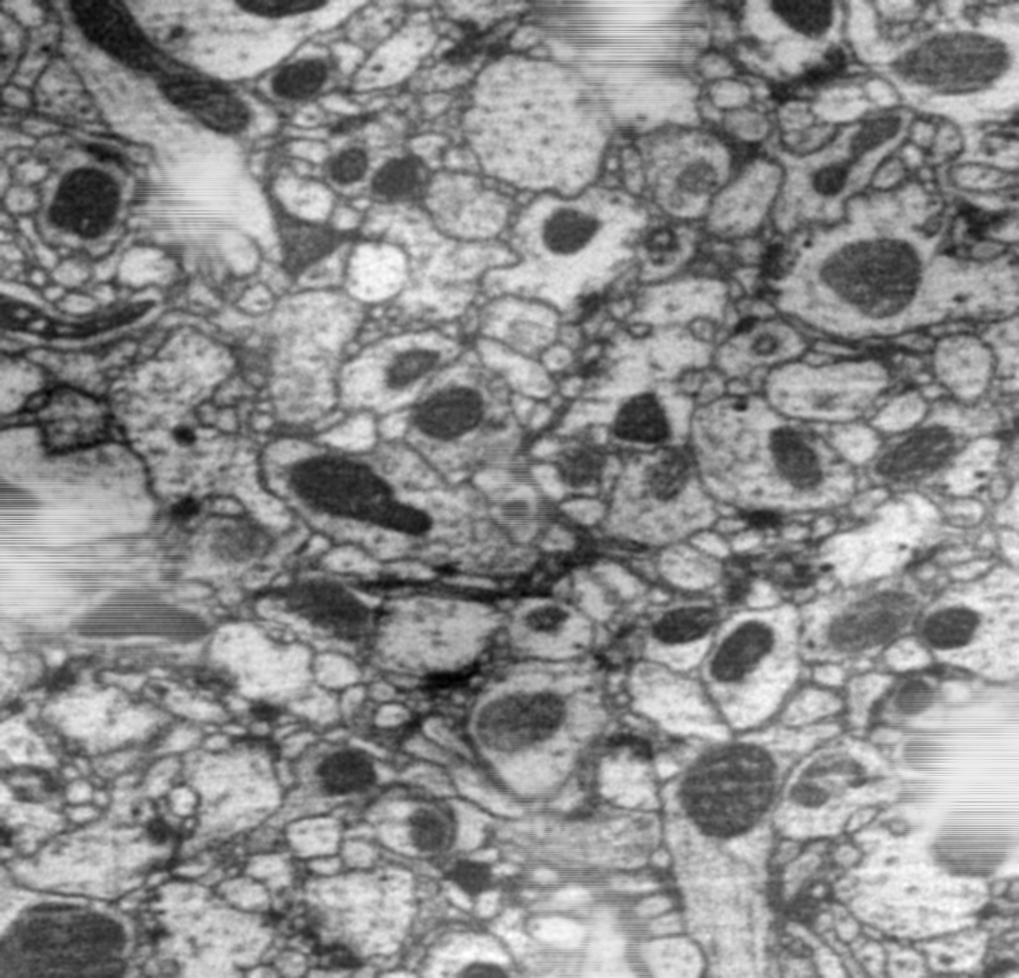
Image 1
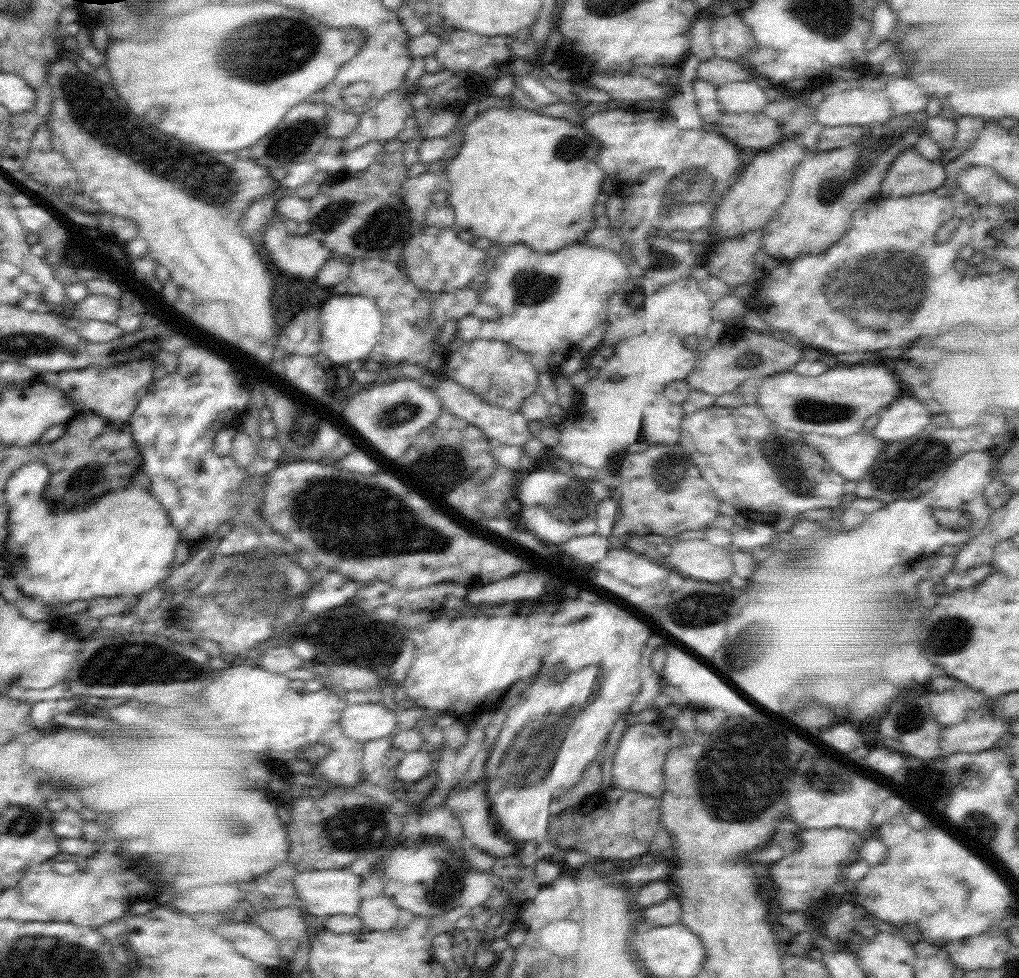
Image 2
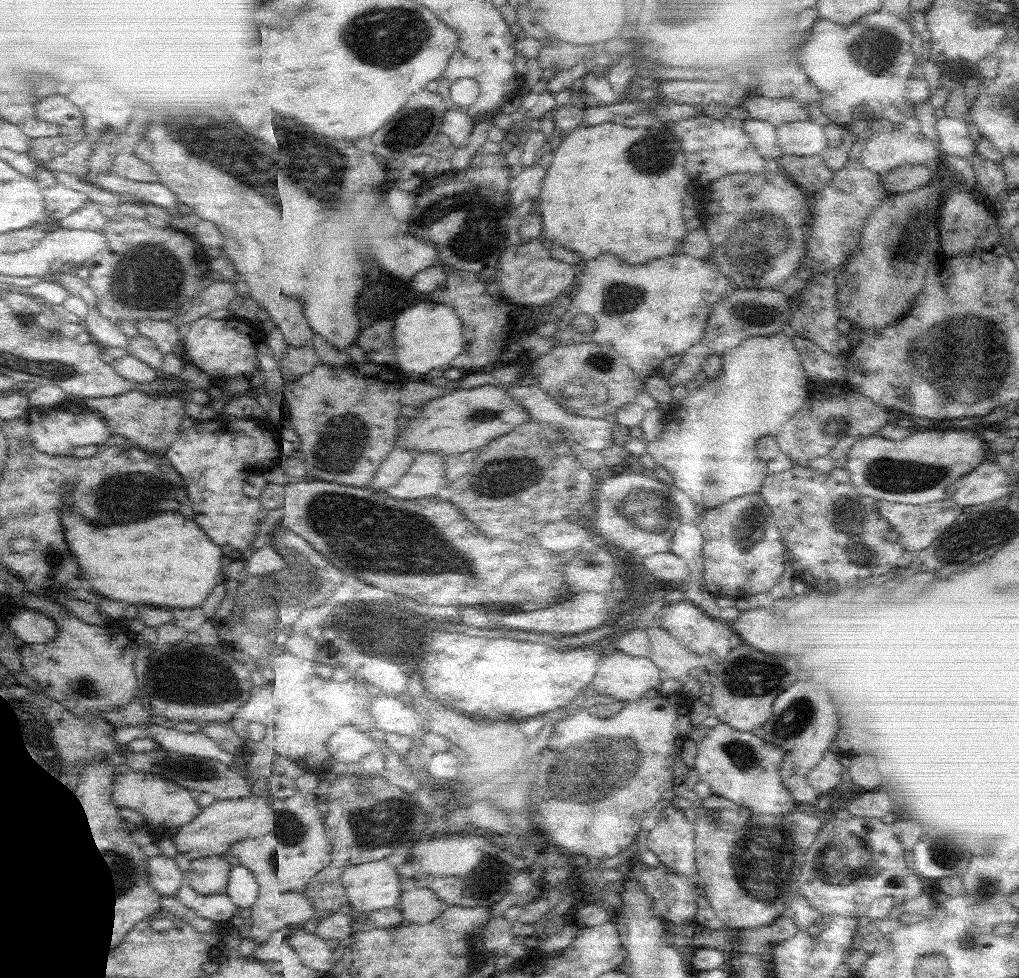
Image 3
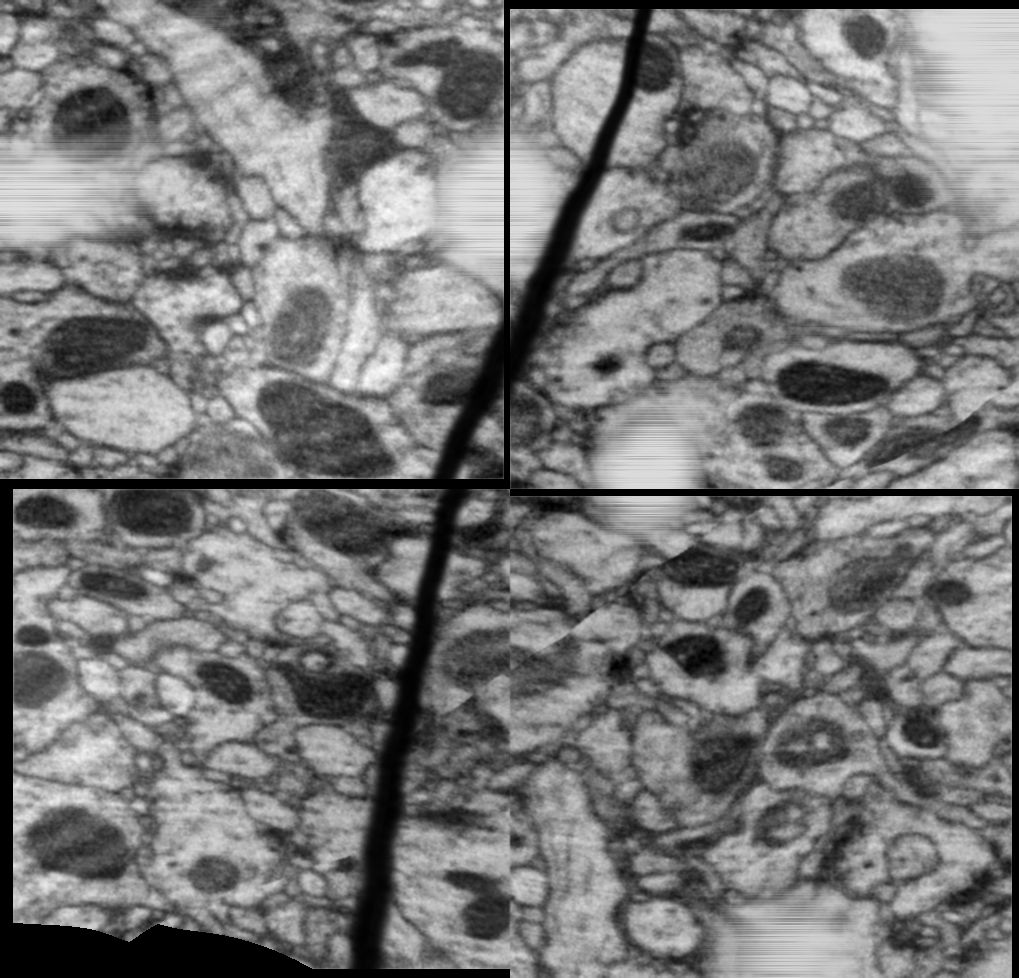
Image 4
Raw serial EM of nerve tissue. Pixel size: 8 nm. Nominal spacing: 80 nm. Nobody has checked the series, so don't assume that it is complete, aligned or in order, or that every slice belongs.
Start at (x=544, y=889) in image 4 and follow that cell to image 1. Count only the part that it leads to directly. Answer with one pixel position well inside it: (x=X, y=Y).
(x=564, y=935)

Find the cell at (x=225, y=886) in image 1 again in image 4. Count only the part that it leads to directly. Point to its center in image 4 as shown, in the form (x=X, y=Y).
(x=263, y=807)

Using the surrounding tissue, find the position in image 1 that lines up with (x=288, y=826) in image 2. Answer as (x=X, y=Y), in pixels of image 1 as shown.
(x=278, y=775)

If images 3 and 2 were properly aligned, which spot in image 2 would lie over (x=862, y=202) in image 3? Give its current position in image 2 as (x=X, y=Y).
(x=800, y=156)

